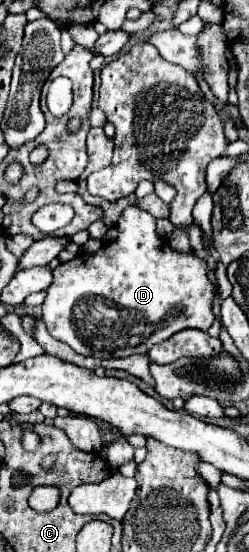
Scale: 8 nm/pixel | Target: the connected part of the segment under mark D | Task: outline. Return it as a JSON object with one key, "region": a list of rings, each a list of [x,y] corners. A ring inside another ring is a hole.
{"region":[[[136,205],[124,209],[116,229],[118,236],[106,247],[100,247],[96,253],[80,253],[72,261],[60,263],[54,269],[54,283],[50,285],[42,303],[42,321],[48,333],[70,345],[80,355],[110,359],[116,355],[126,357],[132,353],[146,353],[152,345],[170,339],[182,329],[208,331],[214,321],[212,303],[216,297],[216,287],[206,275],[206,261],[172,249],[166,239],[158,237],[156,219]]]}

